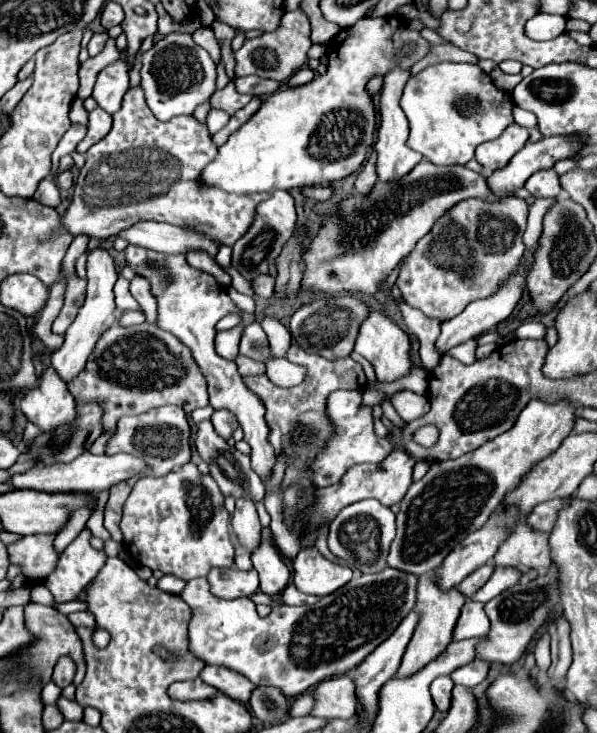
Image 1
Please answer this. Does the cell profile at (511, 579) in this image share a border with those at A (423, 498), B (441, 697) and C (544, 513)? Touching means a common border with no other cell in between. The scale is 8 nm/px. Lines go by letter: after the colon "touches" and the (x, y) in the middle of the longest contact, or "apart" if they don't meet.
A: apart
B: apart
C: apart

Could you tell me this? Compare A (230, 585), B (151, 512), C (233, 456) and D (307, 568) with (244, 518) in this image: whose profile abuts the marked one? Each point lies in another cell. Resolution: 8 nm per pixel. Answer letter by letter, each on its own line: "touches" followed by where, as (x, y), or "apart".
A: apart
B: touches (230, 526)
C: touches (246, 498)
D: apart

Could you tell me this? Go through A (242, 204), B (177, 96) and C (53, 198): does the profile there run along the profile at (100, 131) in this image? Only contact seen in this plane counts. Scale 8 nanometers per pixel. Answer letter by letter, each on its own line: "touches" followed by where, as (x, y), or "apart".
A: touches (103, 137)
B: apart
C: apart

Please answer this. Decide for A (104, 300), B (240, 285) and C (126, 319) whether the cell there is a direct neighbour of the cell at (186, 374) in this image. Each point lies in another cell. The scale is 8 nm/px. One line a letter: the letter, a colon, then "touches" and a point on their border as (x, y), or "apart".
A: touches (92, 351)
B: apart
C: touches (129, 325)

